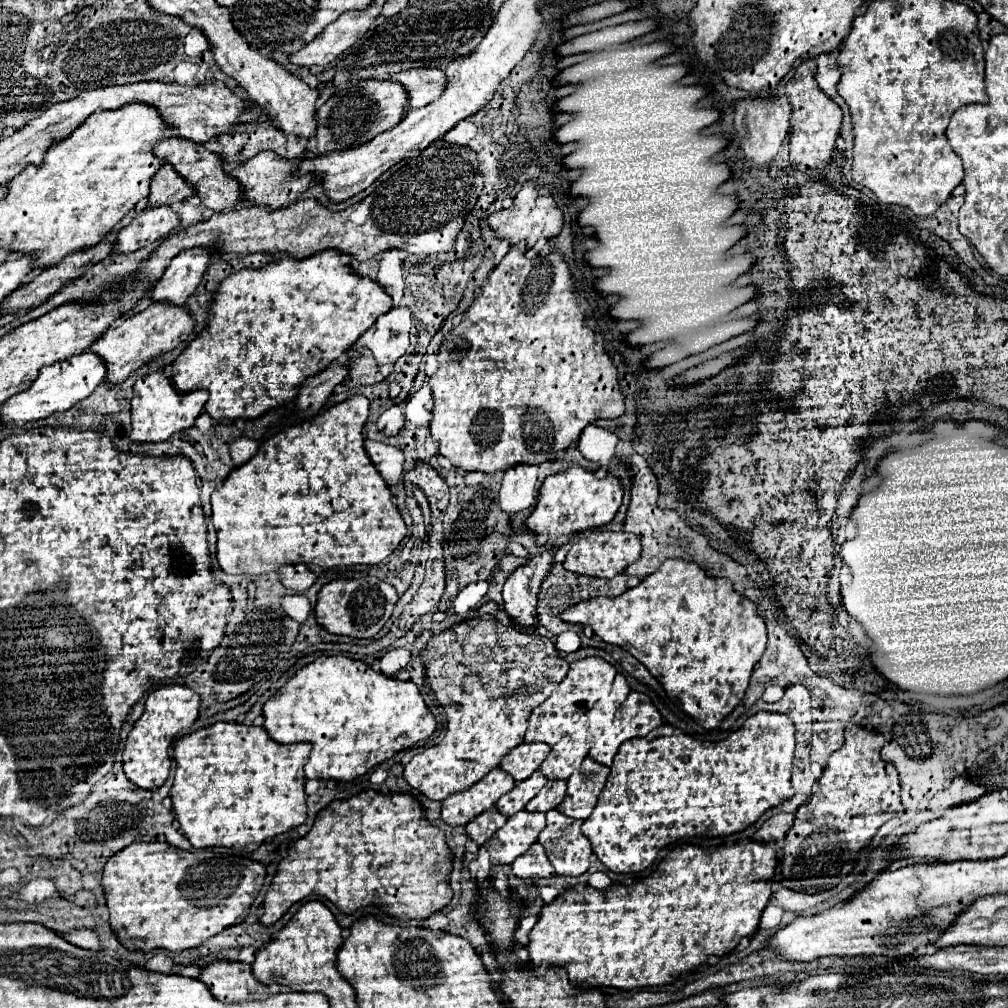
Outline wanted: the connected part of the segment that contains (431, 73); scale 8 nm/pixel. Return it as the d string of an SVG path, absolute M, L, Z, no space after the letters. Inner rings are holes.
M410 68L386 76L392 82L398 82L408 92L408 104L412 108L426 106L440 98L444 92L444 72L440 68Z

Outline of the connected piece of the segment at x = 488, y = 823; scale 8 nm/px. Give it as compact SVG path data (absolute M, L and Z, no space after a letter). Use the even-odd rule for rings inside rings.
M496 808L486 810L484 814L480 814L476 820L472 820L466 826L466 834L472 842L476 842L478 846L482 846L496 830L500 830L506 824L506 816L502 816Z

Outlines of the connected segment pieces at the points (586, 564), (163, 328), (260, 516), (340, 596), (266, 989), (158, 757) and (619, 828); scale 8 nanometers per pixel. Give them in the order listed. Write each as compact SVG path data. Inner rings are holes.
M602 530L596 534L588 534L572 542L572 548L564 560L564 568L576 574L584 576L596 576L596 578L614 578L616 574L624 572L630 564L634 564L640 558L642 546L636 534L630 532L610 532Z
M152 302L146 310L124 318L116 326L108 328L92 346L90 350L100 356L108 368L106 382L110 384L122 384L134 370L138 370L142 364L146 364L150 358L162 356L164 352L174 350L180 342L188 338L192 332L194 320L190 318L186 306L174 306L174 304L156 304Z
M352 396L324 412L320 412L316 418L290 426L286 430L280 430L272 438L264 440L258 448L258 452L240 468L234 468L226 482L212 492L212 520L218 534L218 564L226 574L262 574L278 570L286 564L316 564L316 566L352 566L352 564L380 564L386 556L390 556L402 538L406 536L406 524L396 508L396 504L390 500L390 490L384 482L384 478L376 472L374 464L368 460L368 454L364 450L364 436L362 426L368 418L368 398L364 396Z
M366 576L358 580L332 580L318 592L318 602L314 608L316 622L330 634L350 636L350 638L374 638L382 626L392 616L392 608L398 600L394 586L380 578ZM380 622L380 626L376 626Z
M214 960L206 964L198 976L212 996L220 1002L242 1002L242 1000L264 1000L272 994L278 994L282 986L260 984L248 964L230 962L230 960Z
M162 686L154 690L144 706L142 718L134 724L124 748L124 774L144 790L160 788L170 774L170 746L182 736L198 718L200 696L188 686Z
M758 712L750 716L744 728L732 732L714 748L702 748L702 742L686 736L674 726L660 726L644 738L626 740L614 756L608 782L598 796L594 812L584 820L582 834L592 842L598 860L616 874L646 870L658 850L682 838L730 836L752 826L768 808L794 796L790 784L792 758L796 748L794 722L784 714Z

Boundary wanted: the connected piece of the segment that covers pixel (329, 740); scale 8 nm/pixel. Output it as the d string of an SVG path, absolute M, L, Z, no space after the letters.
M346 656L318 658L312 664L300 668L272 698L268 698L268 702L264 704L264 718L264 728L272 740L280 744L312 744L312 754L304 768L306 778L338 782L350 782L358 776L364 776L374 766L390 760L400 750L412 748L420 740L430 738L436 730L436 718L424 704L420 690L414 682L400 682L396 678L388 678L382 672L374 672L368 664Z

